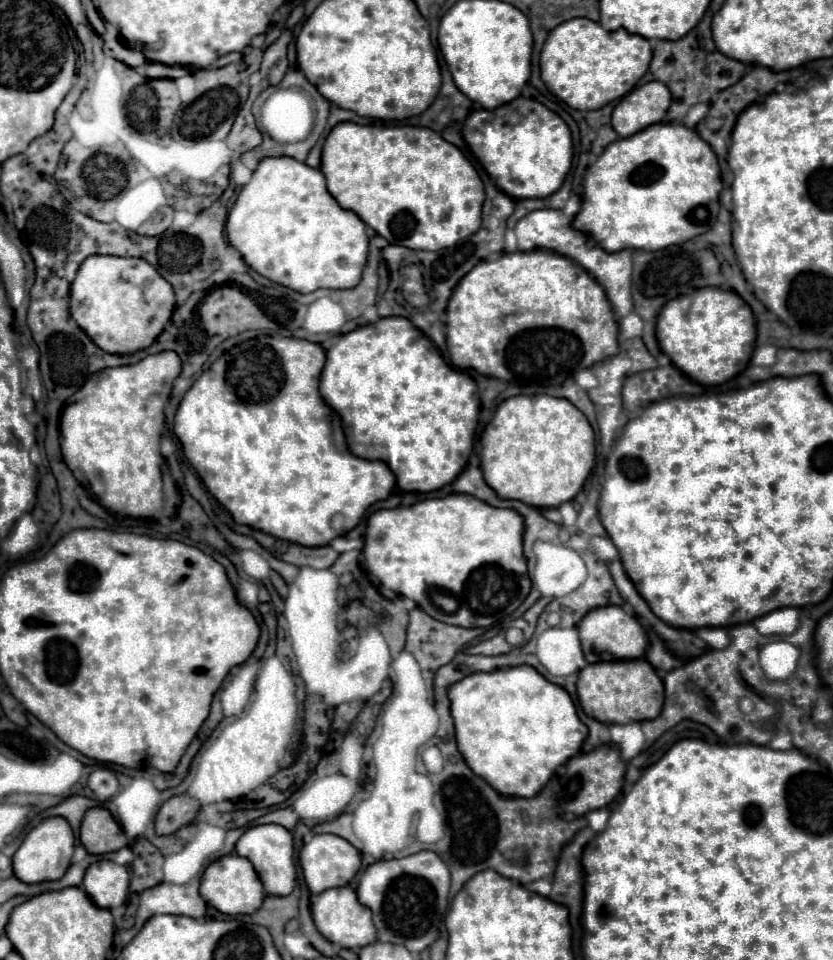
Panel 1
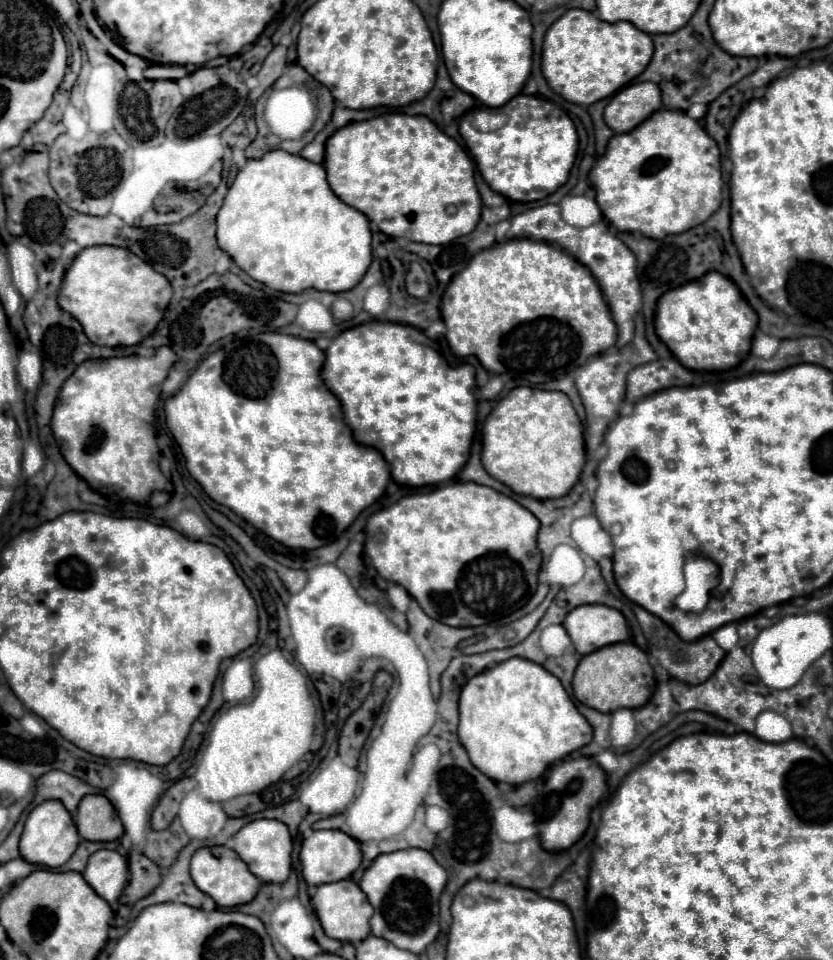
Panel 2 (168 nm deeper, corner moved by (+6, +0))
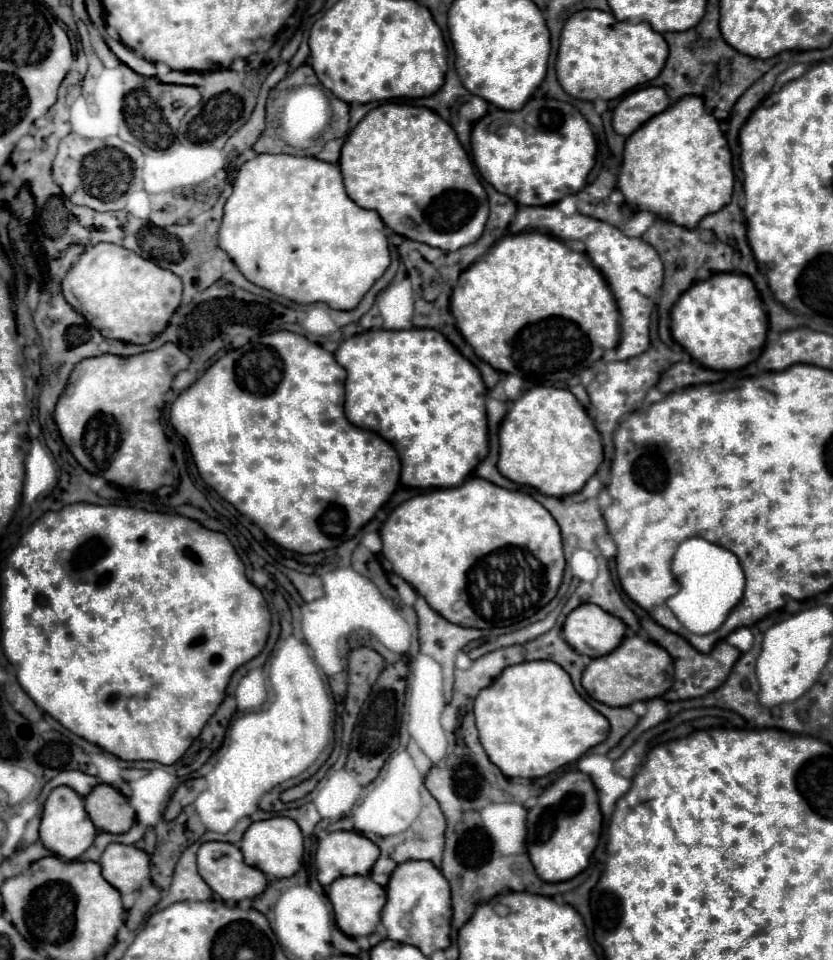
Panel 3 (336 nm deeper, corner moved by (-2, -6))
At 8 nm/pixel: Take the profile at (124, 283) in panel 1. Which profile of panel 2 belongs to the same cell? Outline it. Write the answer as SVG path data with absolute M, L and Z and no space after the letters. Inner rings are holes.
M119 246L83 248L65 272L59 288L59 306L77 318L83 332L99 346L133 346L147 338L165 314L173 288L169 280L155 272L131 250Z

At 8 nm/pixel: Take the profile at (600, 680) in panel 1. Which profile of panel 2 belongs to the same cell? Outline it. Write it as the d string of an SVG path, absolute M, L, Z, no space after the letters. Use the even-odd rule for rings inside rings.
M631 642L611 644L607 648L599 648L583 656L573 678L575 698L599 712L615 712L619 708L639 708L647 704L653 690L655 690L655 672L649 664L649 658L641 648L637 648Z

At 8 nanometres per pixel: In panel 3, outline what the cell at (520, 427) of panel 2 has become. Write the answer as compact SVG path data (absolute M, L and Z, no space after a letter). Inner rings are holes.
M542 385L531 388L513 404L501 422L497 470L519 486L531 486L555 498L575 494L597 472L601 462L601 436L569 390Z

